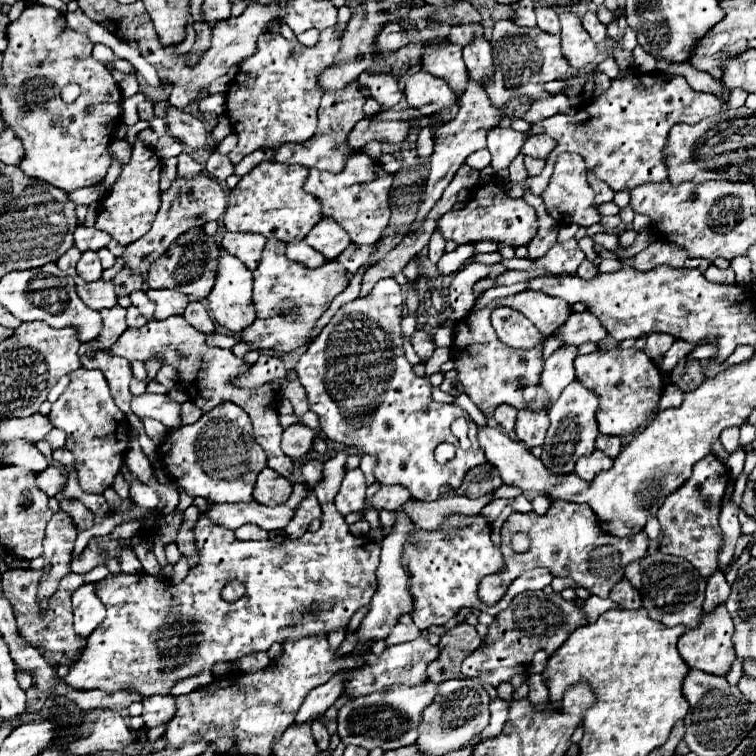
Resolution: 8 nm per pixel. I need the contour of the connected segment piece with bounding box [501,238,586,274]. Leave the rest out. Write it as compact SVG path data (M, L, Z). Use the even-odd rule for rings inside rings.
M570 238L568 242L554 244L542 258L528 260L528 258L502 259L501 264L510 270L546 270L552 274L576 274L578 266L584 260L584 252L580 250L576 238Z

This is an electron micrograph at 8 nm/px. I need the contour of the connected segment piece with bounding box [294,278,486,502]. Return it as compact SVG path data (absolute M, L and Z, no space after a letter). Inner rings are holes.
M394 278L376 282L368 296L344 304L334 314L294 370L306 388L310 410L318 414L326 438L344 446L358 446L360 452L376 456L376 480L380 484L406 486L416 500L430 502L438 498L442 485L458 488L466 470L484 464L486 456L478 446L476 424L468 412L456 404L432 402L428 378L414 376L402 350L402 304L404 296ZM456 418L468 420L470 450L462 450L450 430ZM440 442L456 446L454 460L444 466L434 460L434 448Z

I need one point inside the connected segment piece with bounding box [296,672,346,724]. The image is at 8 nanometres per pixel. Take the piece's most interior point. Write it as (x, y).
(320, 699)

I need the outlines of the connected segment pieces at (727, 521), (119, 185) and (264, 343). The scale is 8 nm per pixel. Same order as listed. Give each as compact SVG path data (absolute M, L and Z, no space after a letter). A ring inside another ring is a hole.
M724 504L720 512L720 528L722 528L722 552L718 554L720 568L726 568L732 562L736 540L740 538L740 522L738 522L738 506Z
M136 140L132 160L126 166L122 166L120 176L98 204L100 218L96 218L96 228L108 232L122 246L144 236L154 220L154 210L160 208L160 168L162 160L156 156L156 152L144 146L140 140Z
M268 240L262 252L262 260L254 270L254 308L256 320L250 328L244 328L236 336L244 342L252 342L258 350L276 350L292 352L298 346L304 346L314 330L318 318L328 310L336 294L340 294L348 280L346 268L342 264L326 262L326 266L310 270L298 262L286 258L286 244L280 240Z

